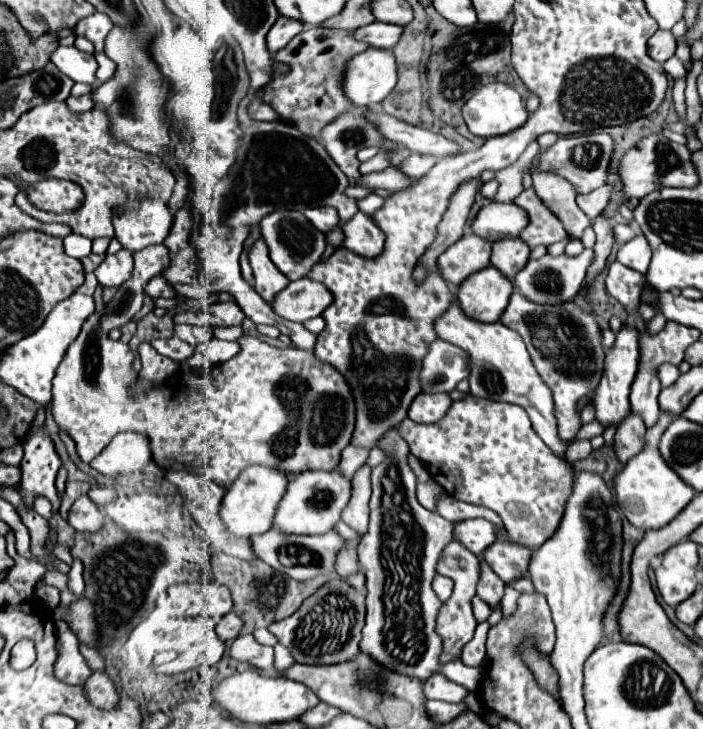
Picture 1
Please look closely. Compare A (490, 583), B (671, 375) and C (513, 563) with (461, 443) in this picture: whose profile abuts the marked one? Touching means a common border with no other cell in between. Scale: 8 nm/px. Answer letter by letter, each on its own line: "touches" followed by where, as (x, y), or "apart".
A: apart
B: apart
C: touches (521, 545)

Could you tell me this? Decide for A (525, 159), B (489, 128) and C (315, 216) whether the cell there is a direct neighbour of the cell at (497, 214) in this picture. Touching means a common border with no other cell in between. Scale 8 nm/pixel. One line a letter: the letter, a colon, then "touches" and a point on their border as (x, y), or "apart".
A: touches (499, 202)
B: apart
C: apart

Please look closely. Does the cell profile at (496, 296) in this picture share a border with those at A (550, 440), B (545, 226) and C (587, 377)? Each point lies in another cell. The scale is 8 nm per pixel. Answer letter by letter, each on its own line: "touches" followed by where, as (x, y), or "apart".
A: touches (474, 319)
B: apart
C: touches (507, 305)

